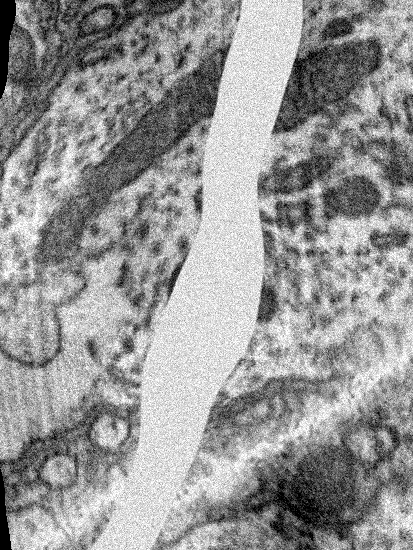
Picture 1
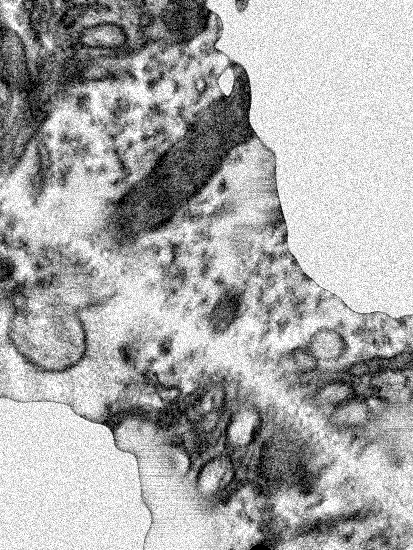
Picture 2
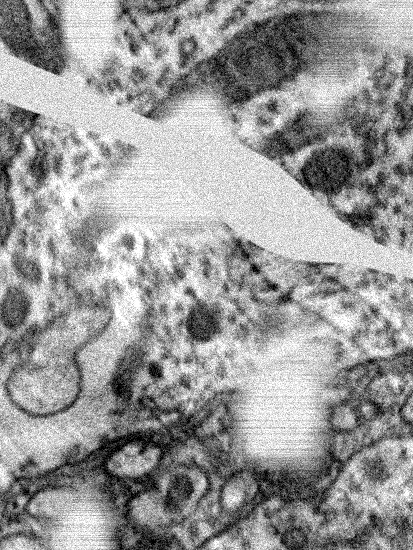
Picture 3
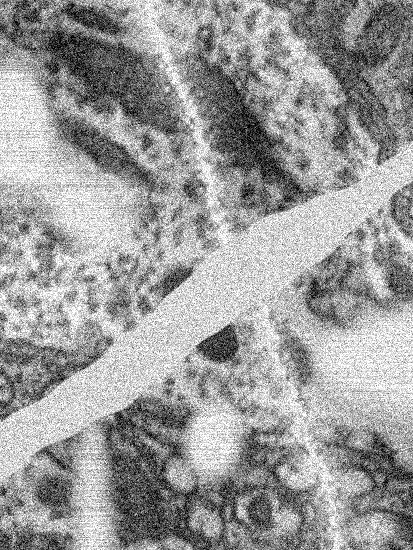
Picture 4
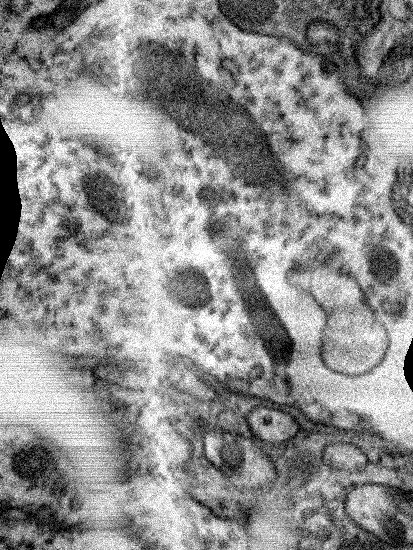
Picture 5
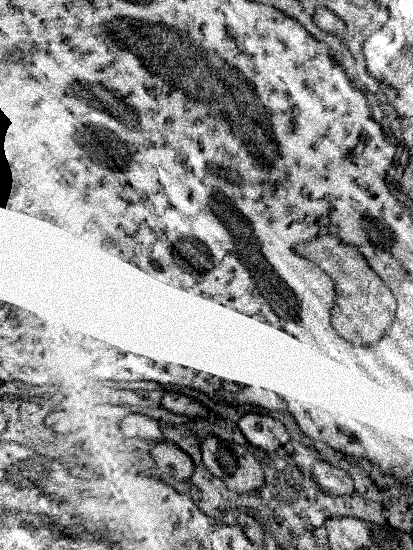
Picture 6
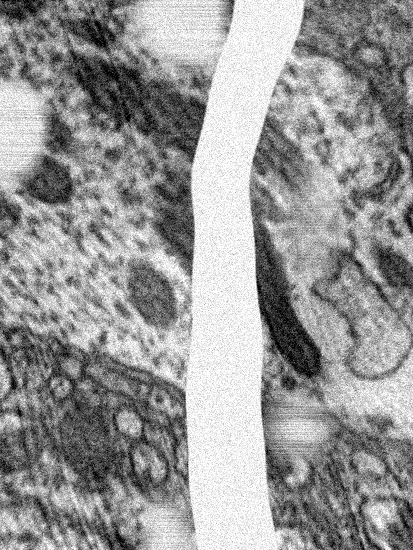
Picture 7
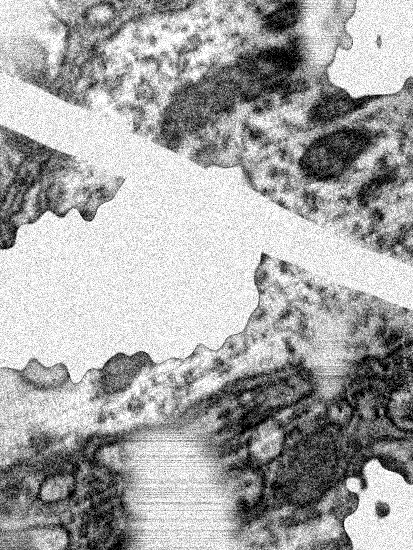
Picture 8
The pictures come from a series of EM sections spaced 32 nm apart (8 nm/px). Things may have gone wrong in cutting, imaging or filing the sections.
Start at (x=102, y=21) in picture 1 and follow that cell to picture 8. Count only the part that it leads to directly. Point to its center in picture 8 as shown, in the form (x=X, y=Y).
(x=100, y=15)

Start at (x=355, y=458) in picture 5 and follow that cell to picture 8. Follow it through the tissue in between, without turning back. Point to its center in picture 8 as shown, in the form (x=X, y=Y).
(x=59, y=487)

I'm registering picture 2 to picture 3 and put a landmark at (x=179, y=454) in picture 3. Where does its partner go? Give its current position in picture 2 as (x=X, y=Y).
(x=170, y=431)

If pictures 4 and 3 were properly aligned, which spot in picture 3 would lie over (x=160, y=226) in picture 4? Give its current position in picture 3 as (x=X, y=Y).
(x=226, y=261)

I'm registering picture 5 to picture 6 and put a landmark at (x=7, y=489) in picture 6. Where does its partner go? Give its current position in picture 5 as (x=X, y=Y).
(x=13, y=479)

